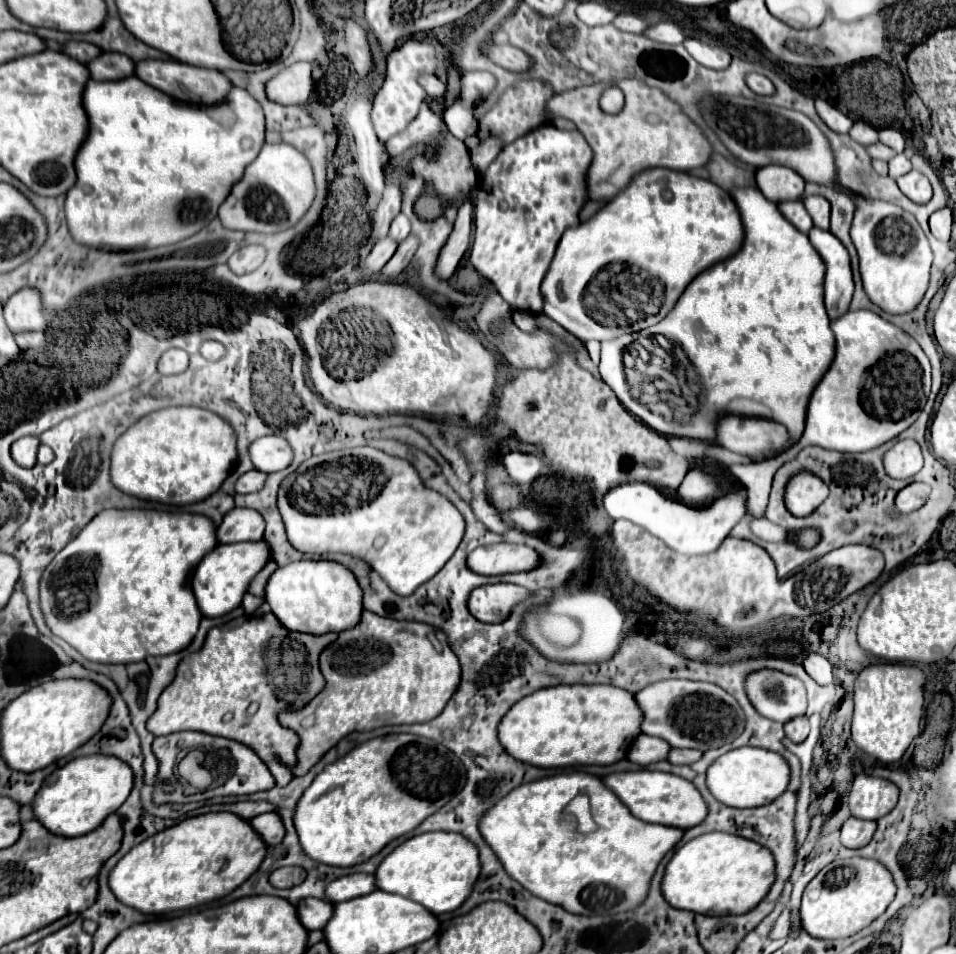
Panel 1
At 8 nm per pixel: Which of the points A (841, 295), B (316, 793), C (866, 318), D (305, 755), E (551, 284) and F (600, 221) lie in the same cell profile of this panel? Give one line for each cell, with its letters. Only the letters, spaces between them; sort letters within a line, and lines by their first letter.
A
B
C
D
E F

